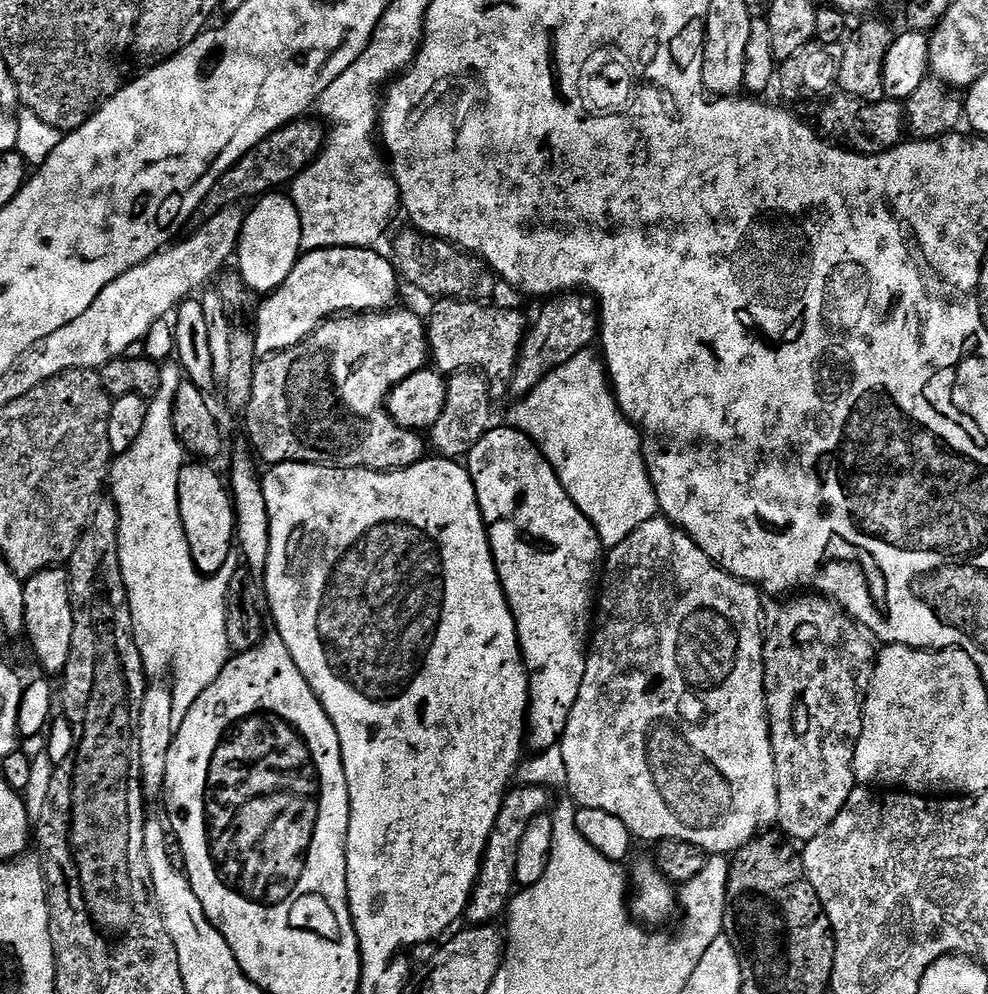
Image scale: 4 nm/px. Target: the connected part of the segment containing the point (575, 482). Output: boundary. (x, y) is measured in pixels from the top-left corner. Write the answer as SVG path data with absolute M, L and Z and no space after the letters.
M592 350L580 352L561 368L548 373L530 394L514 402L516 404L507 412L505 421L507 425L522 431L543 450L544 457L554 468L573 503L592 521L603 547L611 550L619 546L627 533L638 530L638 526L657 515L658 499L646 456L644 460L645 441L641 429L624 415L606 365L594 353Z

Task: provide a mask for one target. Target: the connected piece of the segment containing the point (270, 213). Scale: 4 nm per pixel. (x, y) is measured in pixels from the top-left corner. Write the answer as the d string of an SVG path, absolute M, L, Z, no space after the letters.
M268 192L259 197L256 206L245 213L236 247L238 275L253 293L271 293L290 274L302 254L303 232L296 205L280 192Z

